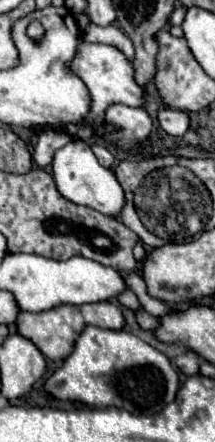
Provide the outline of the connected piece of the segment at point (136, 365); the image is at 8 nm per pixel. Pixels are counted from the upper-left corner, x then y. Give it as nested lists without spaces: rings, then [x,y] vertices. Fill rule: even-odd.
[[[84,327],[76,337],[72,353],[46,379],[44,389],[62,401],[80,401],[94,407],[118,407],[134,415],[154,415],[174,401],[178,373],[170,359],[124,329]]]

